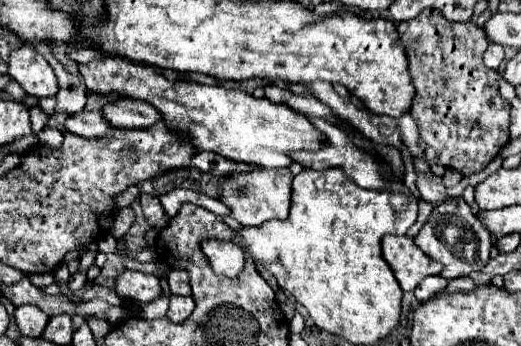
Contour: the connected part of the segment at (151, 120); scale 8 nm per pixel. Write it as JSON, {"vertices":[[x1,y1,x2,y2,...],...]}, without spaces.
{"vertices":[[129,97,107,103,101,113,107,117,107,121,111,121,113,127,123,127,123,129,151,127,161,119,161,113,151,103]]}

